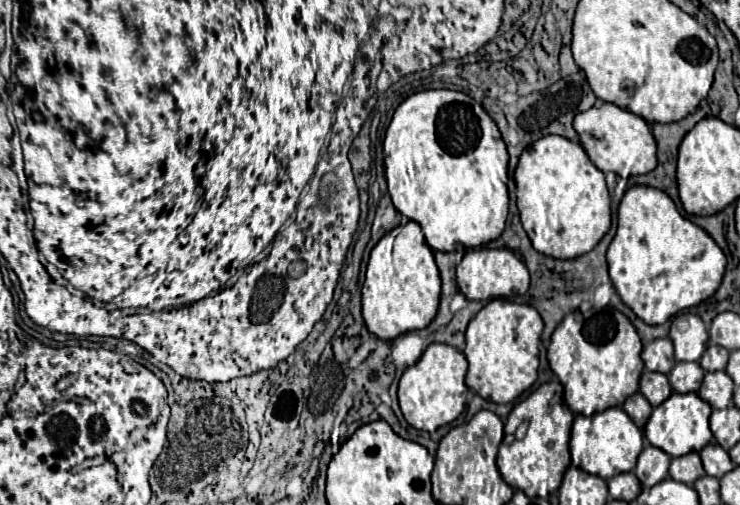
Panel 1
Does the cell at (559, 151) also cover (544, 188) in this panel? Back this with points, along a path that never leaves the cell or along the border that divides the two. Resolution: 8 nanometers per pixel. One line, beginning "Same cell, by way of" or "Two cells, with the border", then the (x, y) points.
Same cell, by way of (542, 169)

